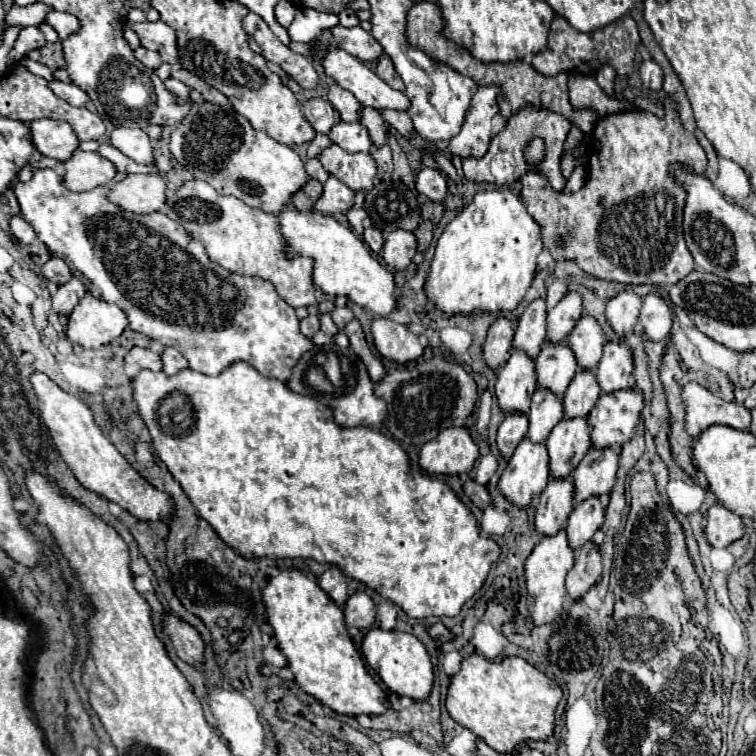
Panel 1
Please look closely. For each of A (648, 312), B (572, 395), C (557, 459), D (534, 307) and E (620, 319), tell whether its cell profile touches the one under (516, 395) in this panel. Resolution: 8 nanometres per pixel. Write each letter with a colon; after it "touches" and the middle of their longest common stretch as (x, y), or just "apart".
A: apart
B: apart
C: apart
D: touches (523, 351)
E: apart

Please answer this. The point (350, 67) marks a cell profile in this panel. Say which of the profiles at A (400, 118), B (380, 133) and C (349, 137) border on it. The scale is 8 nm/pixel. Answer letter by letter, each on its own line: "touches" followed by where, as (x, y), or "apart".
A: touches (393, 110)
B: touches (372, 107)
C: apart

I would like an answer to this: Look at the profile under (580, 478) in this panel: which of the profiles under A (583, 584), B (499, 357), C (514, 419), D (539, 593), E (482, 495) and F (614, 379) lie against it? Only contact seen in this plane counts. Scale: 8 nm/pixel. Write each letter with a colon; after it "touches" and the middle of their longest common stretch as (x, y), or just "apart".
A: apart
B: apart
C: apart
D: apart
E: apart
F: apart

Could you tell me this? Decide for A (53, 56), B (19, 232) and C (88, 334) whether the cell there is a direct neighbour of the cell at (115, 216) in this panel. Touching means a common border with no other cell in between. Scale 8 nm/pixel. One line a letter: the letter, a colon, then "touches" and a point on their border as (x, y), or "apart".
A: apart
B: touches (30, 225)
C: touches (110, 303)

